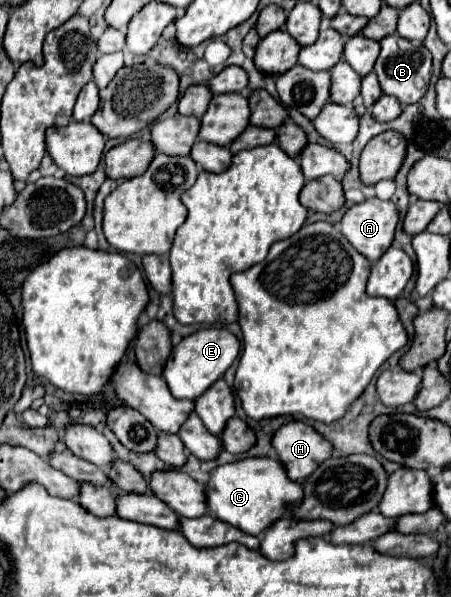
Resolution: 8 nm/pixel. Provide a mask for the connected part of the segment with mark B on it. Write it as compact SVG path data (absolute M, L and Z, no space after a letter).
M397 32L381 38L379 44L381 44L381 52L375 62L375 74L379 78L383 94L395 96L403 106L415 104L427 92L427 86L431 80L431 54L429 54L429 50L419 42L411 42L407 38L401 38Z

